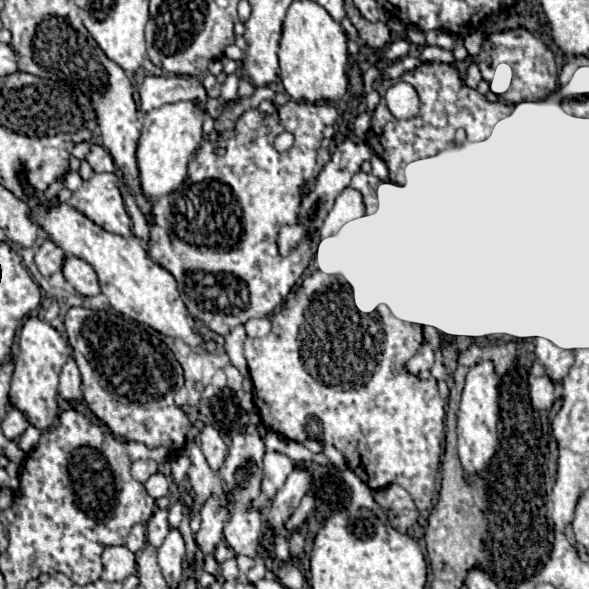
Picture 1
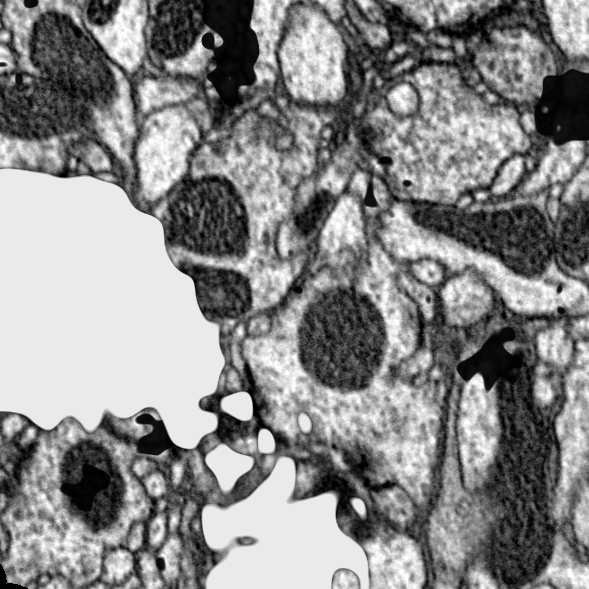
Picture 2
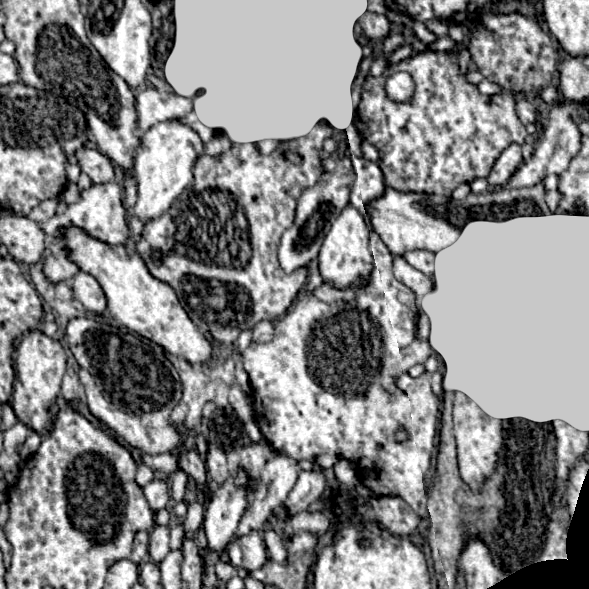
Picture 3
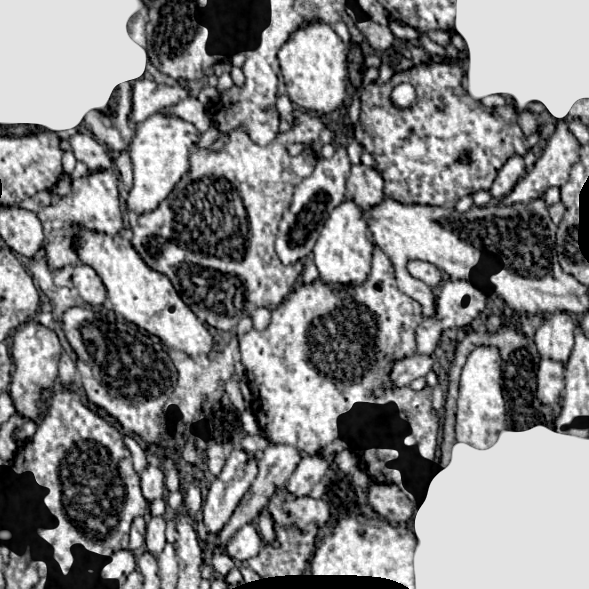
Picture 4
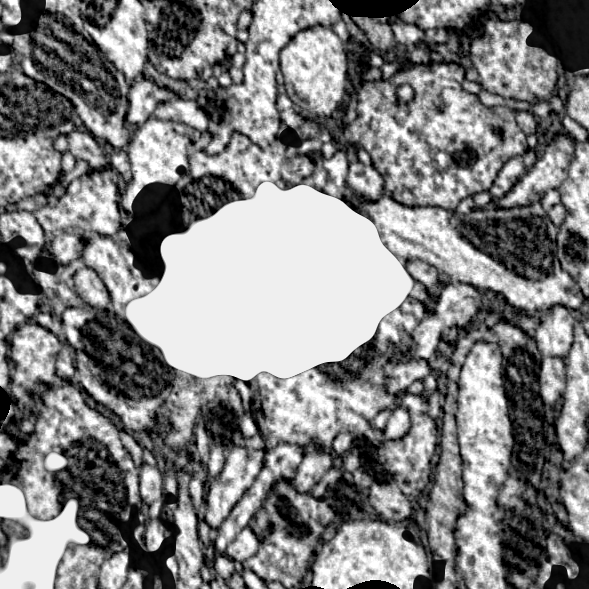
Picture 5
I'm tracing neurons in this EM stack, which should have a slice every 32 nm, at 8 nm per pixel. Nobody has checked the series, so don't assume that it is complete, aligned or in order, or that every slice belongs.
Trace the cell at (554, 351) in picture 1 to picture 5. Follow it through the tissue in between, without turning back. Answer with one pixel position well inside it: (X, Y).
(555, 334)

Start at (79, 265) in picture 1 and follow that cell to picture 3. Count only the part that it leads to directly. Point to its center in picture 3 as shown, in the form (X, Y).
(87, 289)

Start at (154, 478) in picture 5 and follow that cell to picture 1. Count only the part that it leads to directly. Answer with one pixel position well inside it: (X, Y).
(157, 485)

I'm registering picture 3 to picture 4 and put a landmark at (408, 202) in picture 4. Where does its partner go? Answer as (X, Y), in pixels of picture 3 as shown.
(405, 191)

